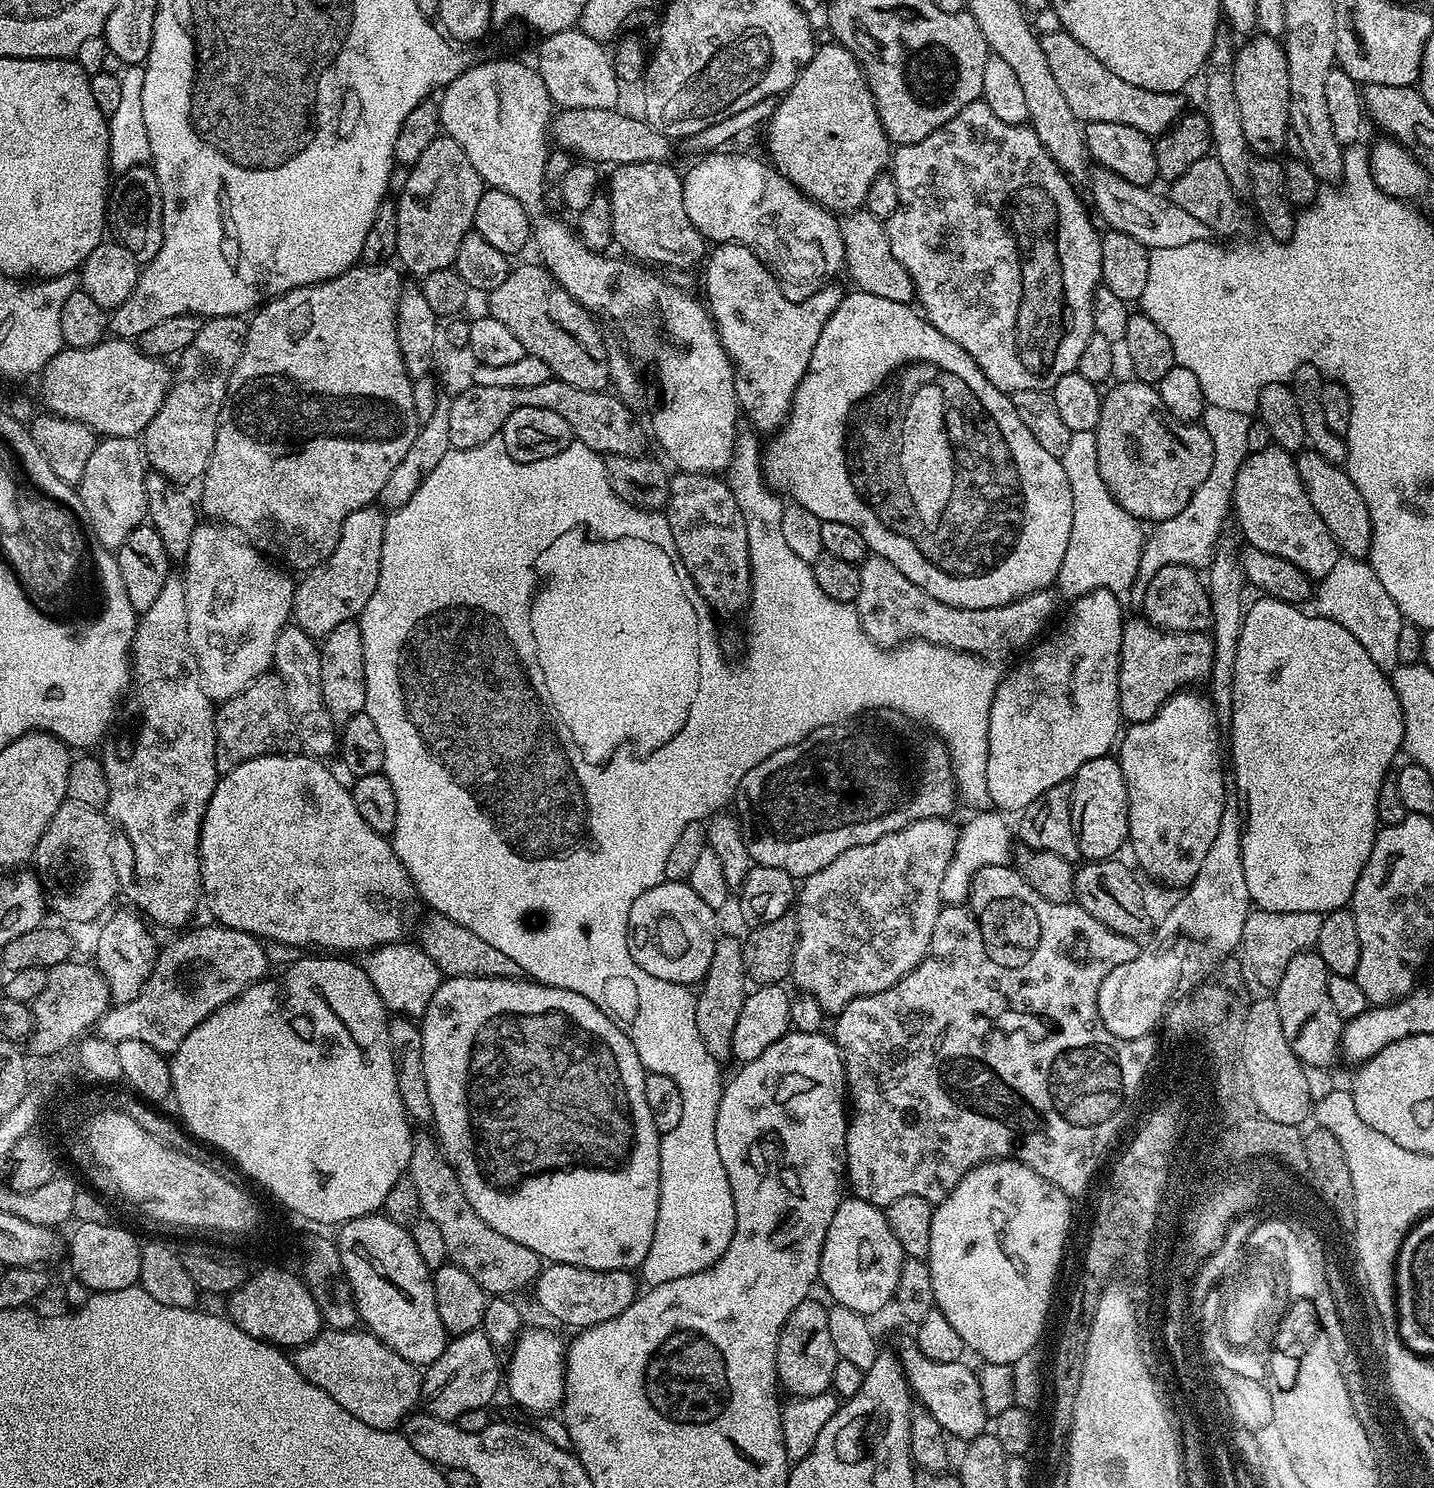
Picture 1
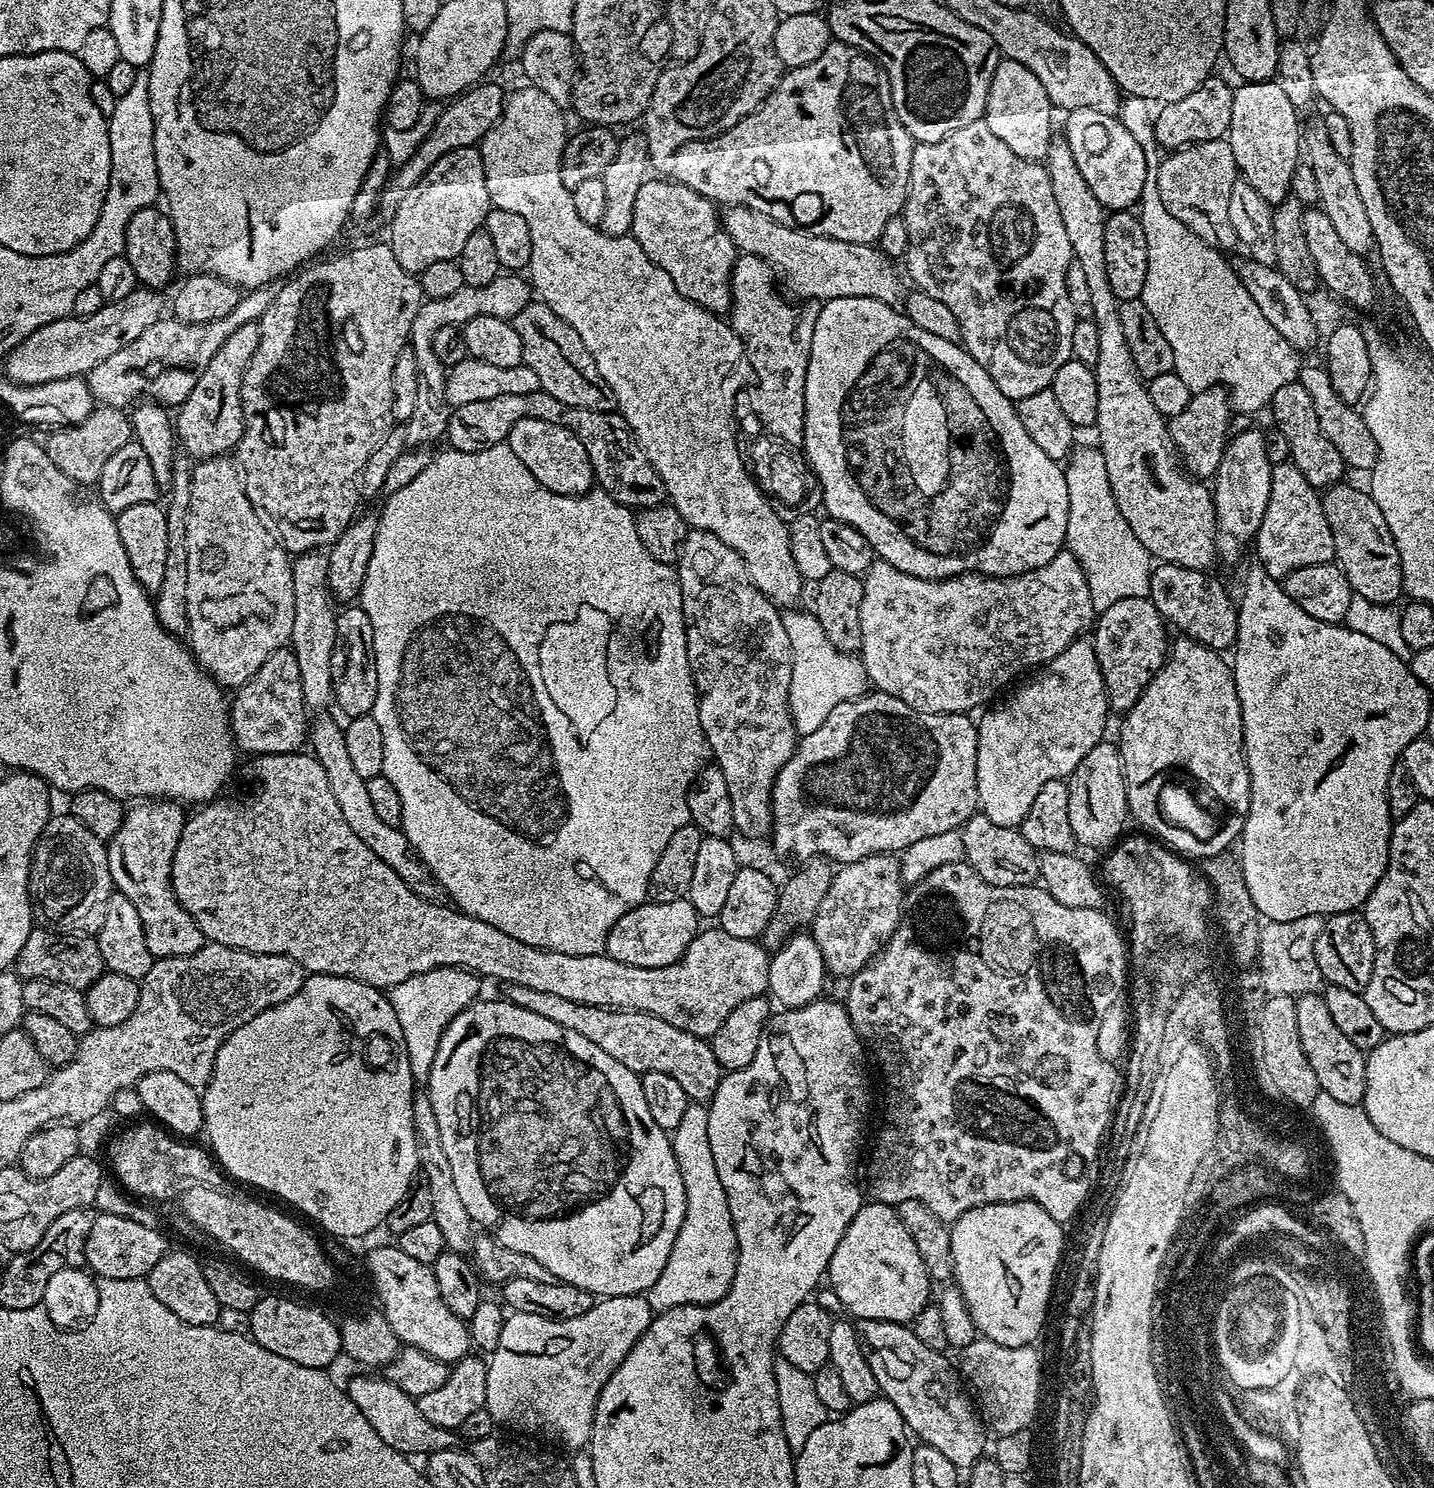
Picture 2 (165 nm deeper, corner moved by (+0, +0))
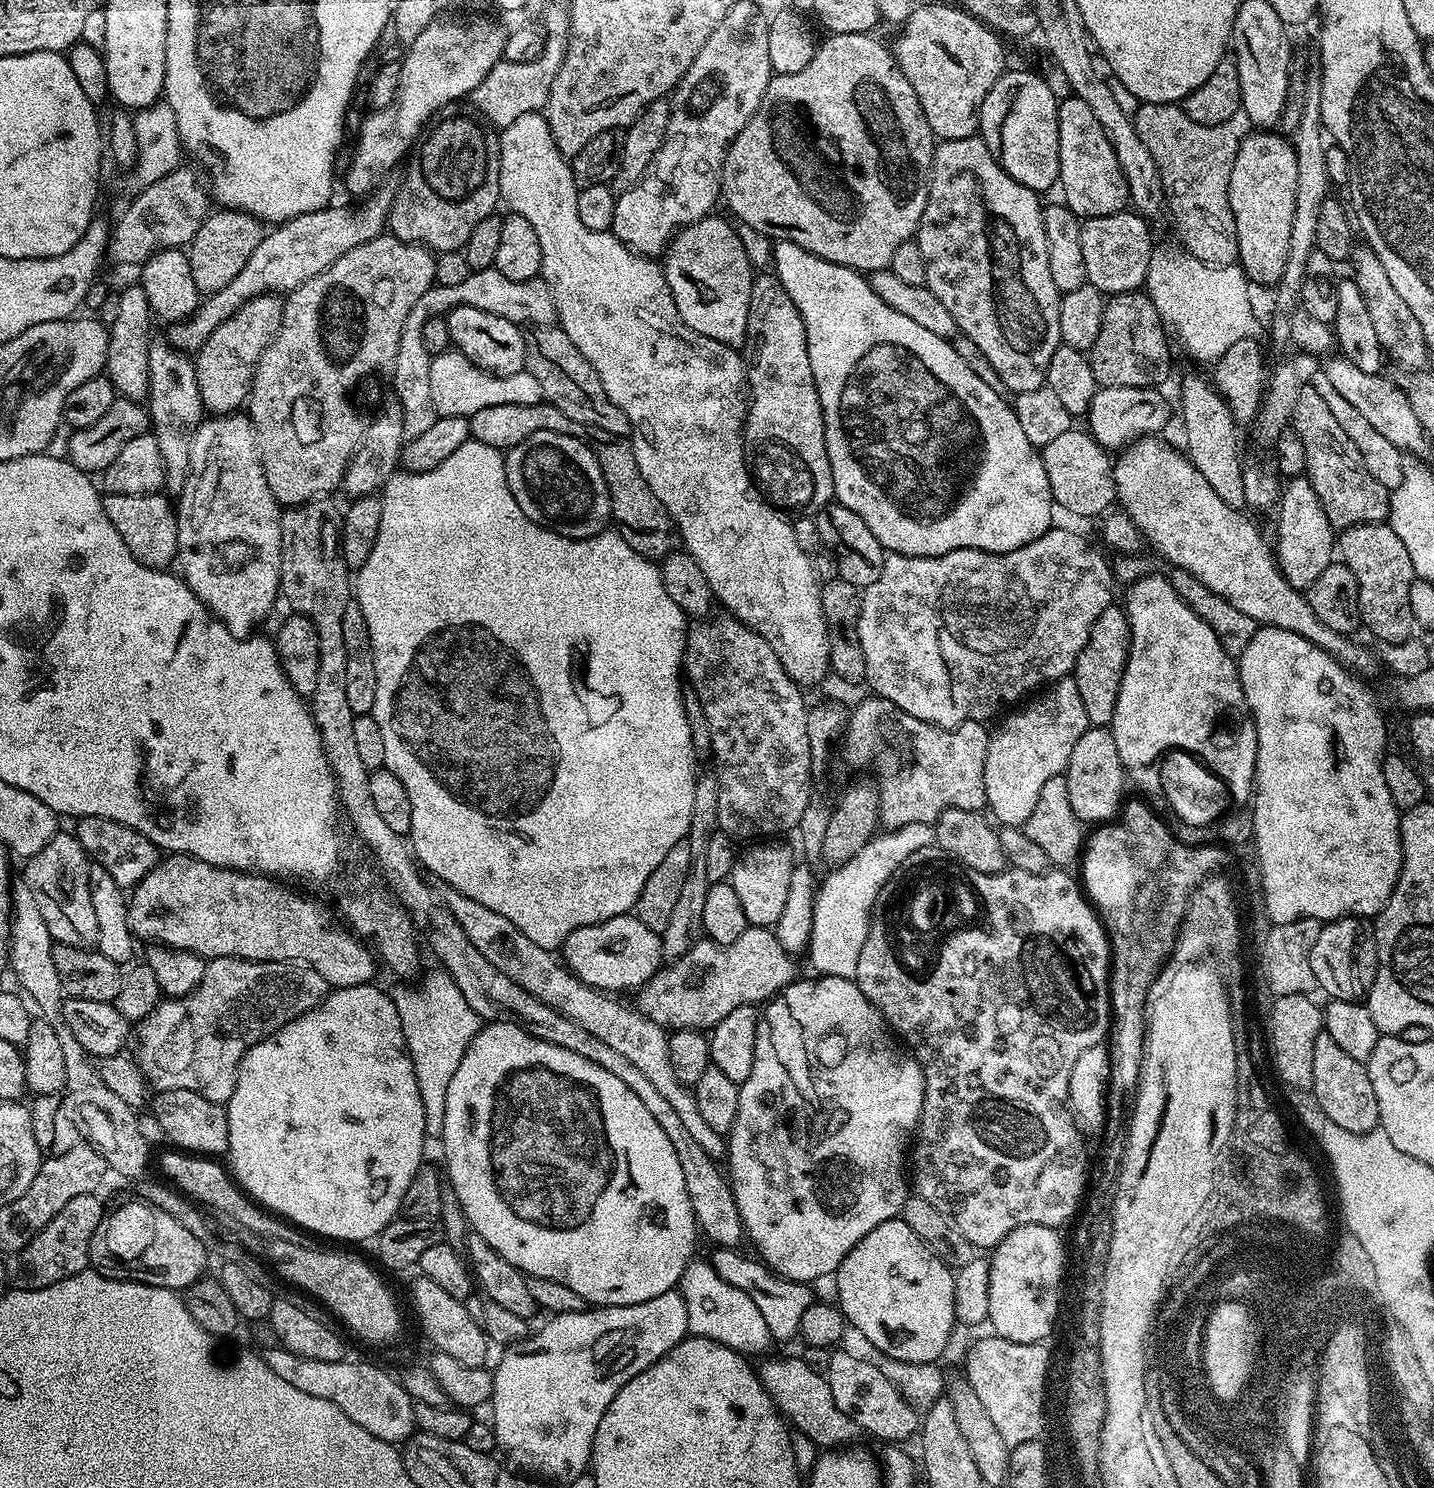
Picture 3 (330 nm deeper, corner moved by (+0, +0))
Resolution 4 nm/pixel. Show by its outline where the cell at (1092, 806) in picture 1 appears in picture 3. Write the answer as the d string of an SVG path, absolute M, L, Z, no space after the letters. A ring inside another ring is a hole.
M1104 726L1088 727L1082 738L1074 742L1074 750L1070 750L1070 762L1066 769L1066 790L1070 790L1070 806L1074 806L1074 814L1081 822L1111 821L1121 811L1125 799L1124 784L1124 763L1120 760L1118 746L1114 746L1111 731Z

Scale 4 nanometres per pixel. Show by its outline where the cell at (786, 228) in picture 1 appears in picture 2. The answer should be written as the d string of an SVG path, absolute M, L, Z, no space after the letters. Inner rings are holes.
M741 204L725 207L722 212L722 223L726 234L730 234L730 238L743 255L757 256L765 260L772 267L773 273L782 281L783 287L785 289L788 287L794 295L801 296L804 300L823 302L834 298L874 298L883 304L896 306L901 303L905 295L906 288L900 285L900 276L896 273L897 265L887 254L871 244L842 242L829 236L815 236L814 233L805 232L802 228L782 226L782 222L774 222L774 218L766 214L758 214Z

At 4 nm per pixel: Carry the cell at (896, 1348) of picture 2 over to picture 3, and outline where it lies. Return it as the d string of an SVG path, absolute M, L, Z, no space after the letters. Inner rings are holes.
M719 1247L714 1251L716 1252L710 1256L710 1262L714 1266L715 1272L730 1285L737 1286L750 1295L751 1301L761 1311L773 1341L780 1343L792 1338L794 1340L799 1335L802 1314L815 1303L816 1296L811 1290L813 1287L803 1281L778 1277L763 1261L742 1256L737 1249Z

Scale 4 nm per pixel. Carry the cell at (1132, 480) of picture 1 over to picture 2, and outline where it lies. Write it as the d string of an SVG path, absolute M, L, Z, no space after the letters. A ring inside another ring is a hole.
M1217 386L1195 393L1186 410L1182 410L1182 414L1168 420L1168 432L1172 436L1172 445L1175 446L1183 467L1193 477L1215 477L1218 462L1222 462L1224 448L1230 439L1233 415L1234 409L1230 403L1227 388Z

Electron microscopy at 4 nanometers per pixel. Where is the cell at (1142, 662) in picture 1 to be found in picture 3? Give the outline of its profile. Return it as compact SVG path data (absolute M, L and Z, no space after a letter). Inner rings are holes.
M1109 606L1106 610L1102 610L1094 626L1090 626L1090 638L1086 638L1086 646L1082 646L1074 669L1078 694L1082 694L1082 706L1086 709L1089 725L1111 725L1118 698L1118 686L1122 682L1122 674L1128 661L1128 642L1131 638L1128 615L1120 606Z

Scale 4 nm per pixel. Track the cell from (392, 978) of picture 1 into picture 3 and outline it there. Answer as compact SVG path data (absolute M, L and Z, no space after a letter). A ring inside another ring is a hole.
M445 970L437 971L426 973L417 984L400 982L390 995L402 1022L414 1078L418 1078L418 1094L422 1094L425 1137L440 1142L446 1122L446 1090L454 1079L454 1070L458 1070L458 1062L462 1062L462 1054L466 1054L470 1042L480 1033L482 1019L463 998L454 978Z

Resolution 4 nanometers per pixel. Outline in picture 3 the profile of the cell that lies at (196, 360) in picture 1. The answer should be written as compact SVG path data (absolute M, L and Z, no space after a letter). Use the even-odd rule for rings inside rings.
M276 294L256 296L246 302L210 338L199 352L195 353L194 363L198 374L198 390L202 394L205 409L212 414L232 414L236 408L245 403L248 391L252 388L252 379L256 373L256 363L260 353L270 346L274 334L278 334L278 326L282 326L282 310L284 300Z

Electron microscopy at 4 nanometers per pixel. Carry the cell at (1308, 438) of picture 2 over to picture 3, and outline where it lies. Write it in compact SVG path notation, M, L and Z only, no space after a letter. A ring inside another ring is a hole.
M1310 382L1301 383L1298 398L1294 402L1290 426L1298 434L1298 438L1302 438L1302 447L1306 449L1304 471L1308 481L1314 486L1314 494L1318 494L1322 502L1322 510L1326 510L1326 518L1332 523L1333 529L1343 530L1354 524L1378 524L1387 521L1389 488L1382 486L1382 482L1378 482L1378 478L1373 478L1370 470L1366 470L1366 462L1362 462L1362 454L1358 454L1354 442L1350 442L1348 435L1342 431L1342 426L1338 426L1322 394L1318 394L1318 390L1314 390Z

